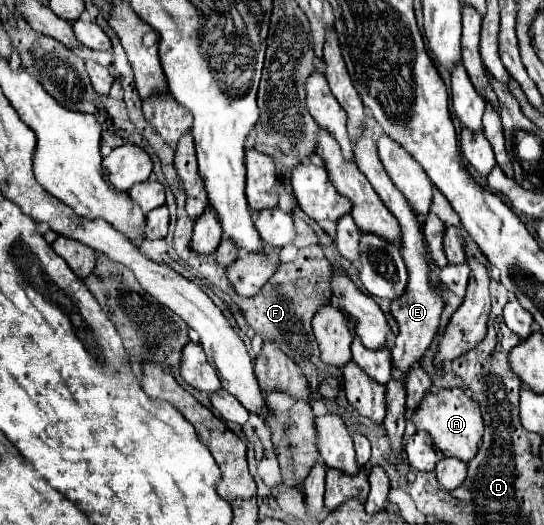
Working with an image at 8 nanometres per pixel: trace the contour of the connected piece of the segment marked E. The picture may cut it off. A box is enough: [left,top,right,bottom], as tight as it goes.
[353,127,443,379]

